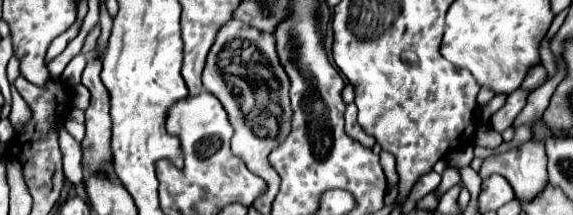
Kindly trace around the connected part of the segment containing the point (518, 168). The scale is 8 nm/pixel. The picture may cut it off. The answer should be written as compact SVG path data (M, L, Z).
M529 139L505 153L491 155L478 173L483 180L495 173L505 175L519 199L533 199L547 185L545 143Z

